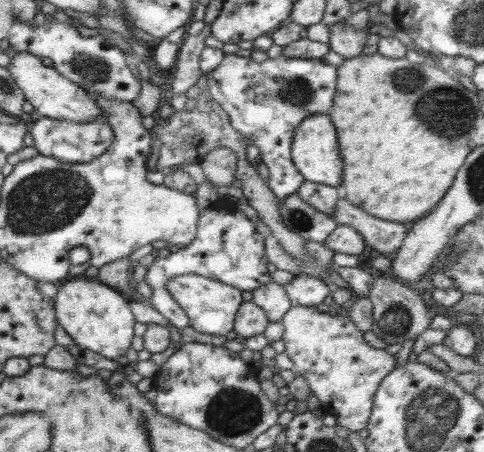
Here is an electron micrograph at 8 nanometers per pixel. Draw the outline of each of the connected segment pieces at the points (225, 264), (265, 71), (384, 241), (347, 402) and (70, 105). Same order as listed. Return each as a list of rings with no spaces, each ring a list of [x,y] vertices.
[[[220,198],[203,214],[200,212],[197,234],[190,245],[166,258],[156,257],[147,268],[144,281],[152,287],[152,296],[148,299],[151,307],[180,330],[190,326],[190,319],[177,303],[169,299],[165,289],[166,283],[177,275],[195,273],[237,287],[240,291],[252,292],[270,279],[263,236],[256,230],[255,224],[225,198]]]
[[[226,53],[217,68],[206,75],[208,91],[224,109],[231,125],[259,148],[268,168],[267,185],[273,193],[278,199],[296,193],[305,178],[291,159],[293,136],[306,117],[329,114],[337,92],[337,67],[323,59],[281,55],[258,63],[250,57]]]
[[[342,194],[331,217],[337,225],[354,228],[362,235],[365,245],[384,256],[399,250],[408,232],[407,225],[367,214],[362,208],[352,205]]]
[[[290,306],[280,321],[284,325],[281,340],[284,341],[285,352],[294,363],[291,370],[297,376],[304,376],[311,392],[321,402],[322,412],[336,416],[337,424],[351,433],[359,433],[367,428],[377,388],[381,380],[397,367],[396,355],[391,356],[384,349],[370,347],[364,339],[363,332],[352,319],[334,311],[327,313],[318,311],[316,307]]]
[[[19,52],[11,58],[11,63],[7,68],[16,84],[24,91],[26,100],[32,104],[40,116],[72,122],[107,121],[102,119],[101,110],[86,90],[62,76],[54,67],[45,66],[40,61],[40,57],[29,52]]]

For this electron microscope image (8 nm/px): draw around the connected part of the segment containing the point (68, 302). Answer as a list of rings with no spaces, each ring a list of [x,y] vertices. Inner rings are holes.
[[[70,277],[59,286],[53,301],[55,320],[80,349],[90,350],[112,361],[126,355],[135,336],[137,322],[130,311],[130,301],[118,291],[105,283],[100,283],[96,278]]]

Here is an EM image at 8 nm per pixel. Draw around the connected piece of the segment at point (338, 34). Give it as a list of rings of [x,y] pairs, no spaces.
[[[340,22],[329,25],[329,31],[332,52],[348,59],[363,52],[369,30],[356,30]]]

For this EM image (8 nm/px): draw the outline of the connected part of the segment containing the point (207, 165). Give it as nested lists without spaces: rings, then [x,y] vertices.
[[[215,148],[198,161],[207,178],[217,186],[230,186],[237,171],[237,156],[229,148]]]

